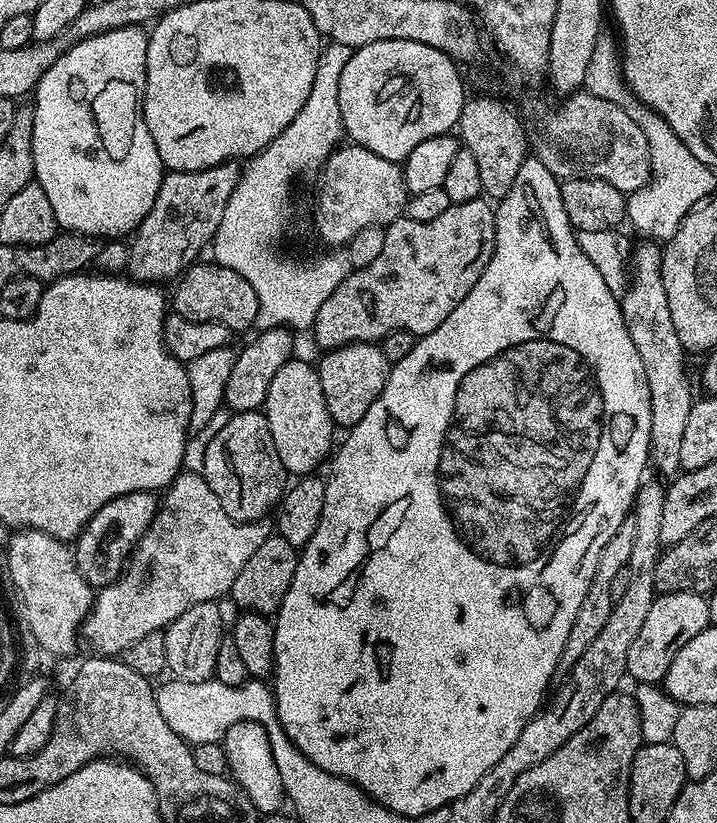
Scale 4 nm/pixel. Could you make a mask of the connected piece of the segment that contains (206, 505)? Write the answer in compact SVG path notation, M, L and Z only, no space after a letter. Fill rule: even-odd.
M181 470L163 493L154 522L150 522L146 534L136 543L120 577L95 593L92 611L82 625L83 639L88 639L89 646L97 653L116 658L146 634L173 624L179 616L186 614L186 610L190 610L190 606L198 606L198 602L219 601L220 596L227 597L234 586L234 578L238 578L238 570L246 566L250 554L254 554L254 550L258 550L258 546L262 546L273 532L273 525L267 519L242 524L230 518L230 514L222 510L218 494L210 490L206 478L199 471Z

